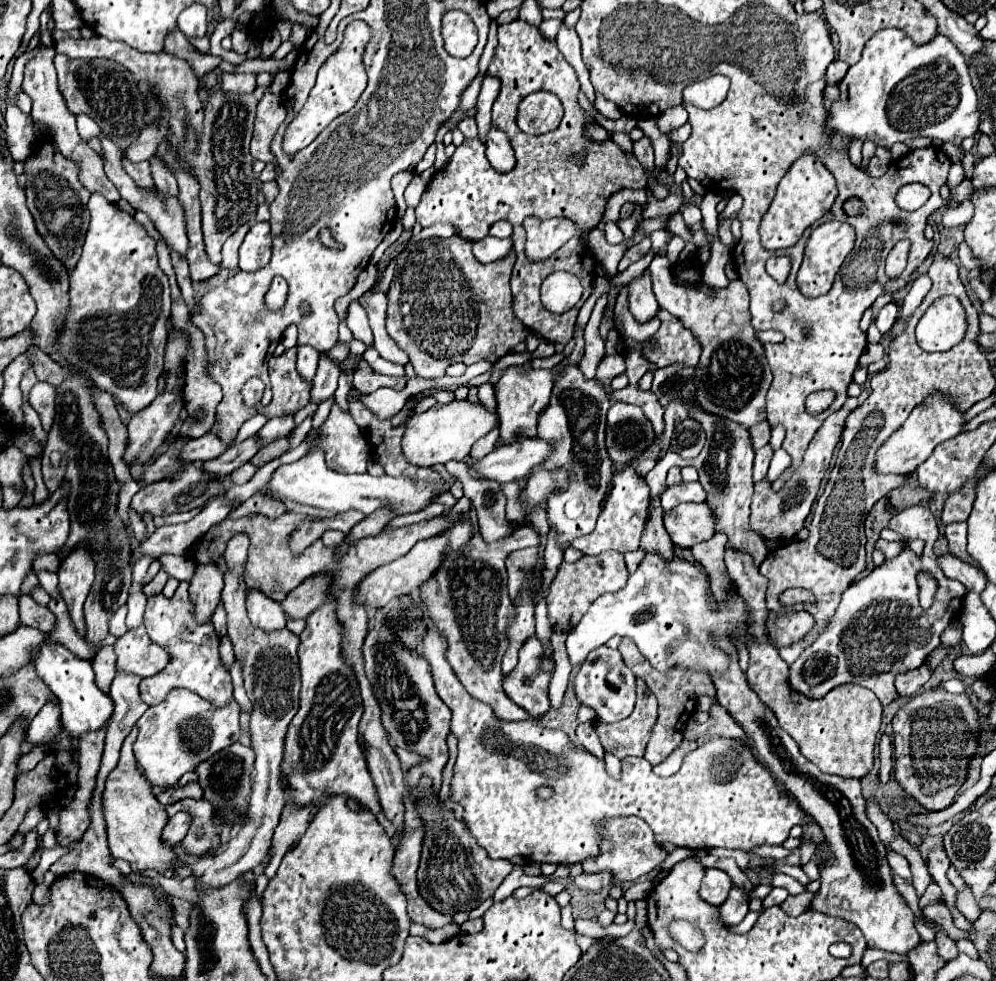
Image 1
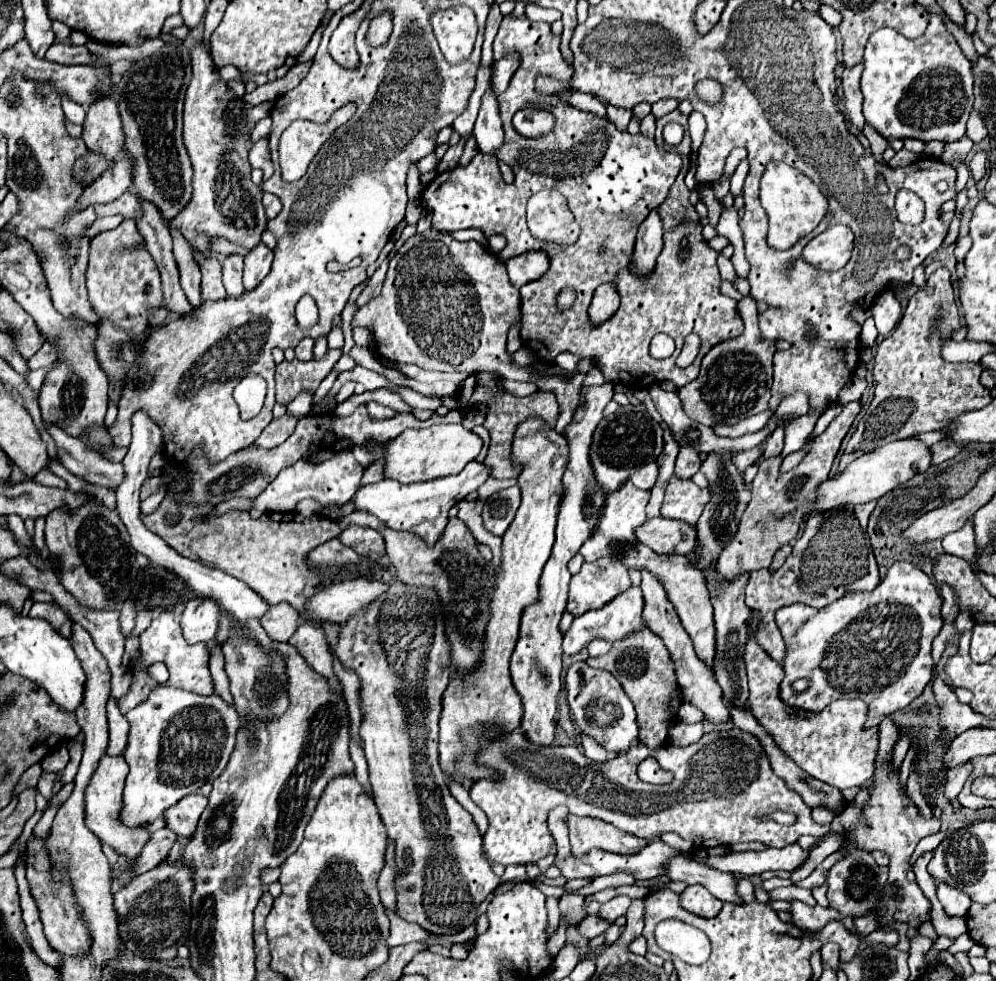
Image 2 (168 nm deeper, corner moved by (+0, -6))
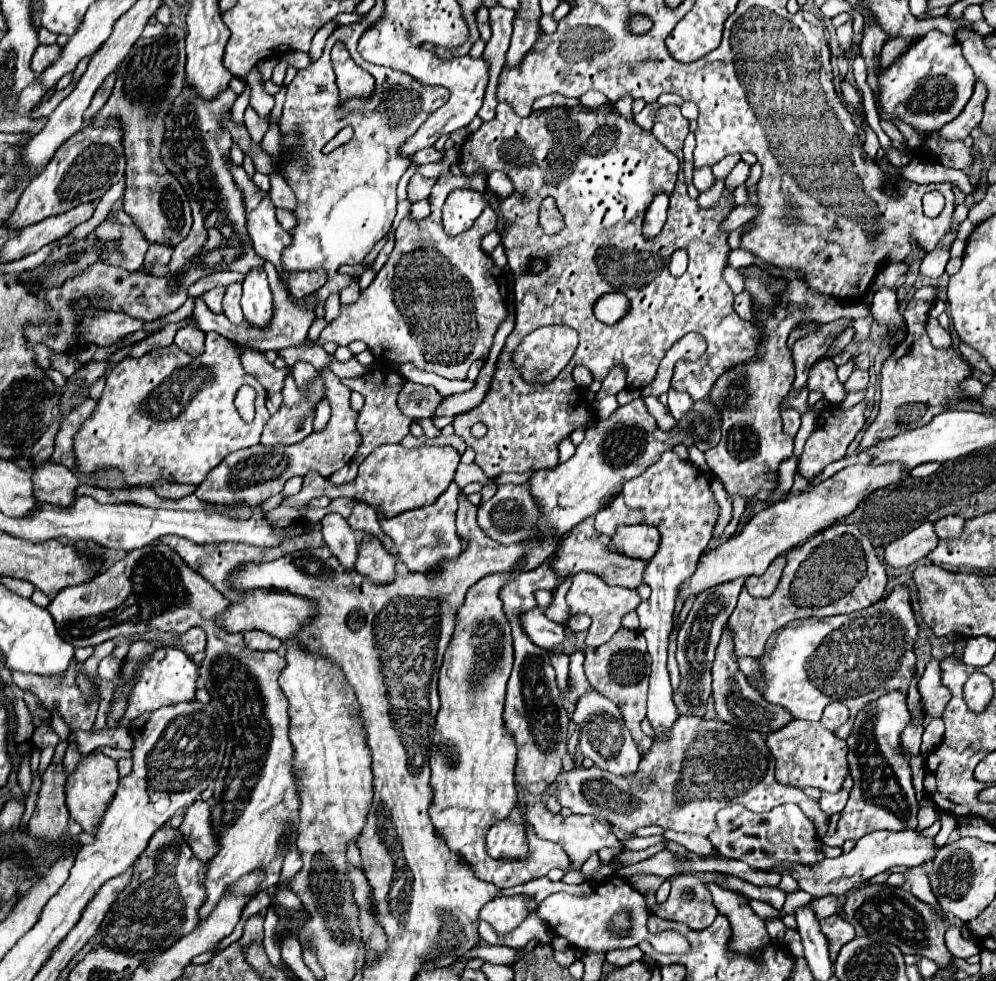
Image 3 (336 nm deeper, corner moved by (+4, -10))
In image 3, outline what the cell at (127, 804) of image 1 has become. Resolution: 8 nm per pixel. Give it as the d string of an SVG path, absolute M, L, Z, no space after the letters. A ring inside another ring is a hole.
M90 754L88 758L80 760L76 772L68 776L66 782L66 804L70 810L70 818L76 820L84 832L96 834L98 824L102 822L102 814L106 812L106 806L114 800L114 790L118 788L120 776L116 770L116 760L104 756L104 754Z

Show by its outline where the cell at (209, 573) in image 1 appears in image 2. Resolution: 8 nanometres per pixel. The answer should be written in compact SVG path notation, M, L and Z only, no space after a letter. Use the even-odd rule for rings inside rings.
M212 598L190 600L182 614L182 632L186 642L210 642L218 630L220 606Z

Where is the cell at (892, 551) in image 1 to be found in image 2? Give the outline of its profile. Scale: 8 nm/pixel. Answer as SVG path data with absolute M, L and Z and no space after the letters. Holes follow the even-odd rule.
M968 610L961 611L955 620L959 632L971 630L975 624L972 616Z

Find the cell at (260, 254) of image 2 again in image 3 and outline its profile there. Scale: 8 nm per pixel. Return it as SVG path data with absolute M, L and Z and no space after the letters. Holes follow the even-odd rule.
M252 268L244 276L242 310L248 324L264 326L272 318L272 292L264 268Z

